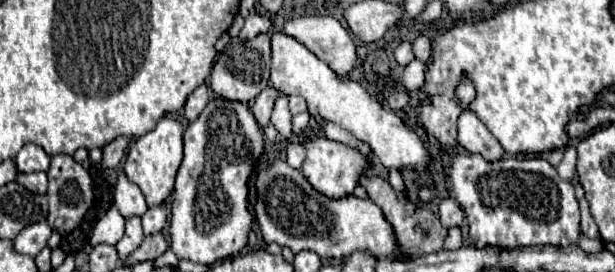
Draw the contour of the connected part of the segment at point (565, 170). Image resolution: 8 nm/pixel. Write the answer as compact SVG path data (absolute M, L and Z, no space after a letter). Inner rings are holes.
M567 147L565 149L565 157L559 163L559 167L557 167L559 177L565 179L565 181L573 181L573 177L575 177L575 163L577 163L577 151L575 151L575 147Z

